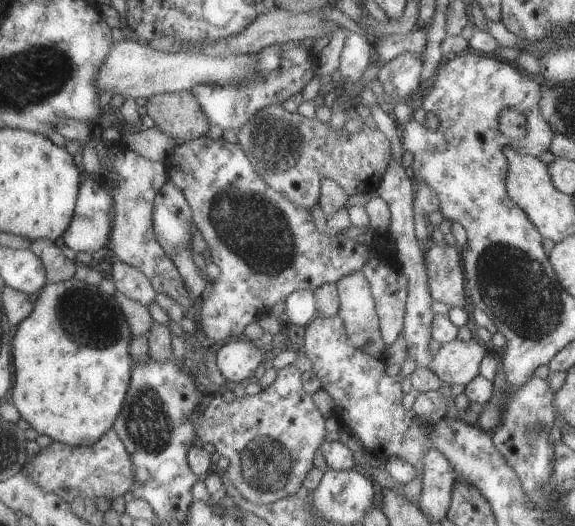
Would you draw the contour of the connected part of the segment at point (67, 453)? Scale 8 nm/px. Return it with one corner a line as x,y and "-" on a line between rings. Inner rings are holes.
114,429
107,431
97,443
90,446
70,446
53,441
32,456
22,472
45,492
55,492
68,502
75,501
77,497
93,500
99,496
111,501
125,491
131,492
136,478
129,450

